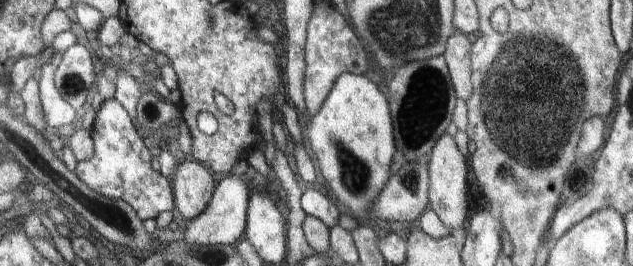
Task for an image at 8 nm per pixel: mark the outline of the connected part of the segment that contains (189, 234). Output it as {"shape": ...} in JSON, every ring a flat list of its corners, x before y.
{"shape":[[242,159,233,169,231,174,220,181,217,187,217,193,210,202,209,209,196,218,189,221,185,232,187,242,194,246,209,246,220,244,238,245,242,238,246,237,248,229,249,205,252,190,246,183,246,173,250,171,250,163,247,159]]}

